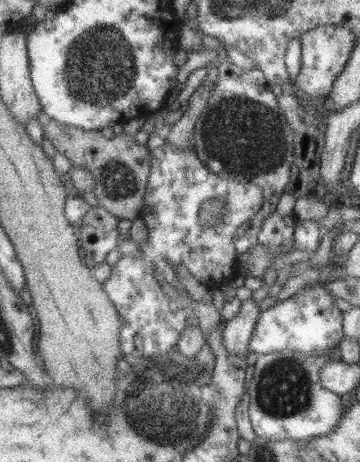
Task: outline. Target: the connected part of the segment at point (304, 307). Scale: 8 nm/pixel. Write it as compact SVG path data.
M307 281L297 293L277 301L259 313L249 338L249 351L256 355L291 350L321 356L338 346L342 331L342 312L335 306L335 295L319 281Z

